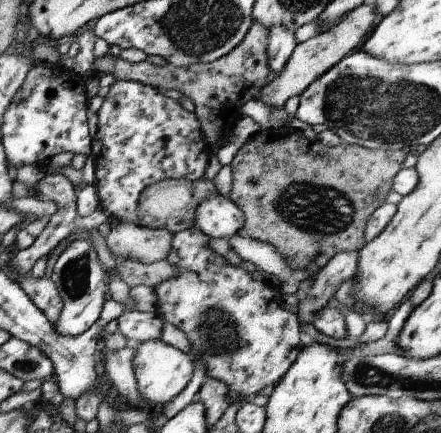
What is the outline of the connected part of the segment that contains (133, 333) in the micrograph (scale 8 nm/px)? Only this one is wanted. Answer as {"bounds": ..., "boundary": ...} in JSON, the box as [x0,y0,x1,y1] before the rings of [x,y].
{"bounds":[115,312,164,342],"boundary":[[[121,312],[115,322],[117,322],[118,331],[128,342],[161,340],[160,333],[164,321],[157,312]]]}

